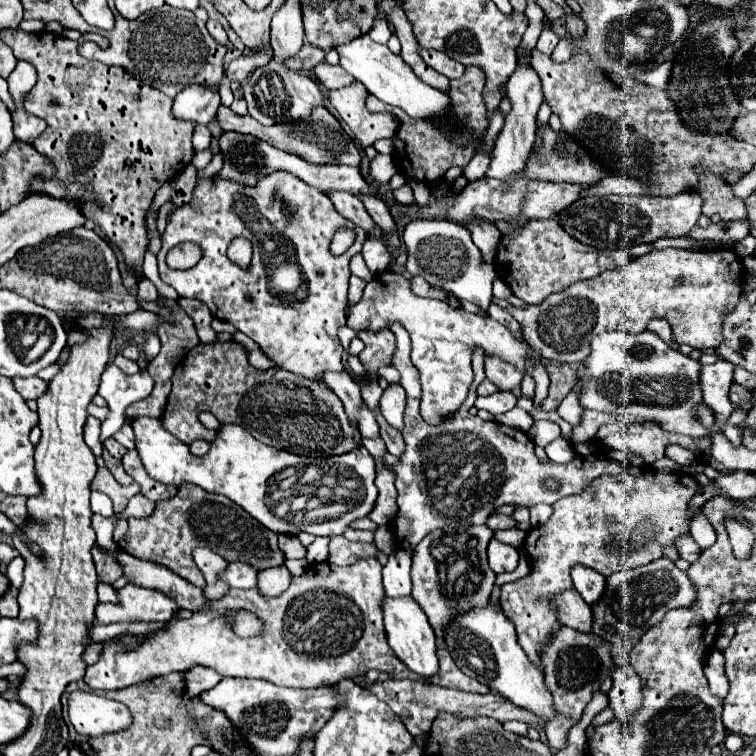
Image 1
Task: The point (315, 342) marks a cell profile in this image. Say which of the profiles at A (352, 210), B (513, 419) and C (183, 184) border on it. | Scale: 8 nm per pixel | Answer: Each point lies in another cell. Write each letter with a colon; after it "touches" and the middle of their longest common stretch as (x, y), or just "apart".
A: touches (345, 217)
B: apart
C: touches (190, 197)

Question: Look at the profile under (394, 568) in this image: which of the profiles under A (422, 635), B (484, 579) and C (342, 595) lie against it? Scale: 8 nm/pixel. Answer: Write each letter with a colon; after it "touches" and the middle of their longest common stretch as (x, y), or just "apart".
A: touches (398, 596)
B: touches (410, 574)
C: touches (382, 581)

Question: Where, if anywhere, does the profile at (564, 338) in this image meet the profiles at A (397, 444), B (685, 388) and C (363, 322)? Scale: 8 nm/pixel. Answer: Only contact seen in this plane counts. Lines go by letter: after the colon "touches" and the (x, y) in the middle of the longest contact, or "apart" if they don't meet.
A: apart
B: touches (610, 330)
C: touches (528, 342)

